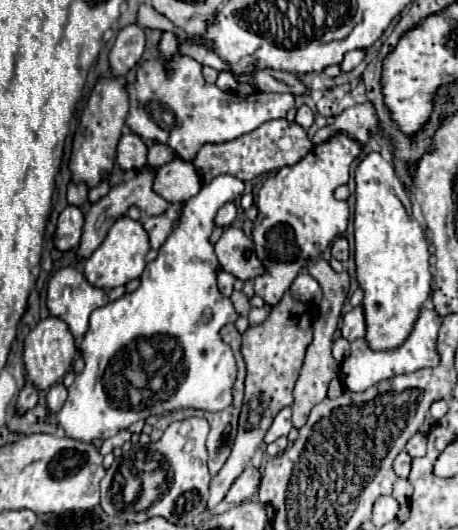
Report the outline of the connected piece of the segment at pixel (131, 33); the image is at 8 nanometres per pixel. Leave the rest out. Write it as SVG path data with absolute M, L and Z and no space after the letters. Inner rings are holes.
M130 24L118 32L118 38L108 54L108 64L114 78L124 78L130 68L136 66L144 52L144 30Z

